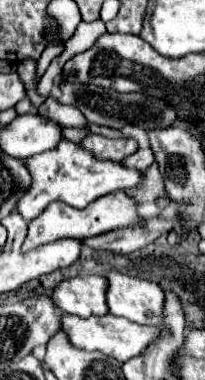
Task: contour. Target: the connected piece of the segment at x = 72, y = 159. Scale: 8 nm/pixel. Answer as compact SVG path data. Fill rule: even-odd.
M63 139L63 143L55 147L55 151L45 151L41 155L25 159L25 167L31 171L31 187L17 203L17 213L23 215L25 221L35 219L51 201L63 201L71 207L81 209L101 195L119 189L129 189L141 183L139 171L125 169L121 163L115 161L99 161L89 151L81 149L77 143L71 143L67 139Z

